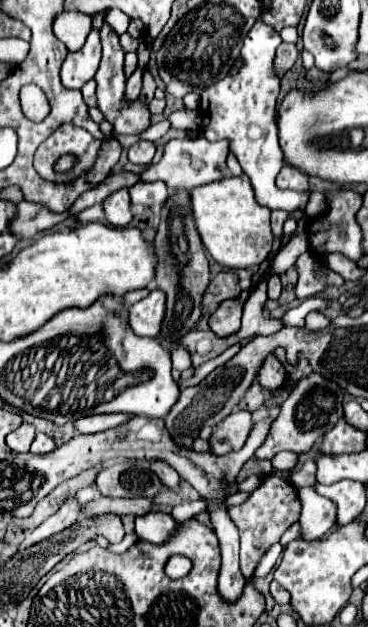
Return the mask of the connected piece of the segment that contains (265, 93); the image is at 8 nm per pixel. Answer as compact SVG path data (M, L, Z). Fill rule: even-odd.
M257 21L249 35L245 37L241 57L245 61L243 69L239 69L233 77L223 77L221 81L213 83L201 93L201 135L209 141L229 139L231 153L235 153L239 165L243 167L245 175L251 179L255 199L259 205L267 205L267 209L281 209L293 211L297 207L305 207L309 195L295 193L291 189L279 189L275 185L275 177L279 169L285 165L283 151L277 139L277 125L275 125L275 101L279 95L281 79L273 73L273 57L275 49L281 45L281 37L269 25Z

